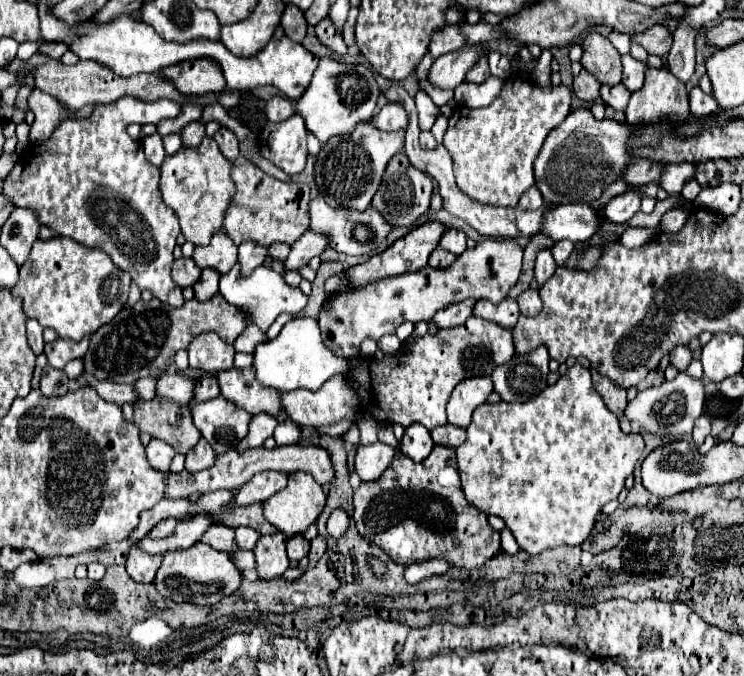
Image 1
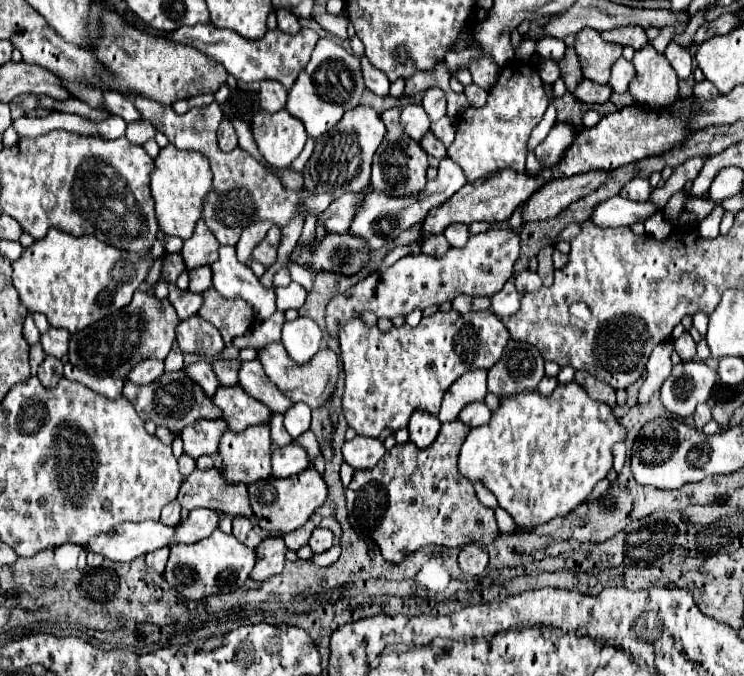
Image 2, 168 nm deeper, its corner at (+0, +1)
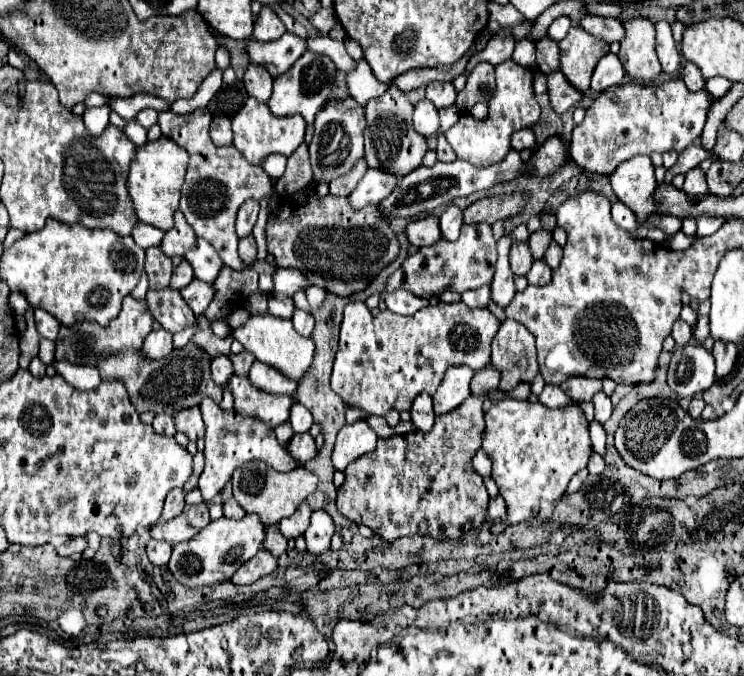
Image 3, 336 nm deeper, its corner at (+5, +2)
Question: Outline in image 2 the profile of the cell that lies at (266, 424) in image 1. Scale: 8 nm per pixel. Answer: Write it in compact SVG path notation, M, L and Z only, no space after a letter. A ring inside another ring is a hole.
M269 425L247 427L241 433L225 431L219 443L223 475L233 483L253 483L269 477L271 437Z

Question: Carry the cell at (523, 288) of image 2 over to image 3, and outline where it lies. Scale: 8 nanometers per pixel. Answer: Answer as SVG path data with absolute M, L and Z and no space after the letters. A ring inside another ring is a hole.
M514 242L510 248L510 268L518 276L526 276L532 264L532 254L526 242Z

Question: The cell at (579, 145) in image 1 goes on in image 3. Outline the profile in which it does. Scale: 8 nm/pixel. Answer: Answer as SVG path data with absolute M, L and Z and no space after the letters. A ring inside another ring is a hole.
M524 128L524 130L518 130L516 134L512 134L512 150L524 150L524 148L532 148L536 142L534 138L534 132L532 128Z

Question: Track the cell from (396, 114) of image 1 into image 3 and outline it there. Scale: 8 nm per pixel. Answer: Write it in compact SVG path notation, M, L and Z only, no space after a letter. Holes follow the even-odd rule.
M422 100L422 102L416 104L416 110L414 110L414 128L420 130L420 134L424 134L426 138L440 130L438 108L432 106L432 102Z

